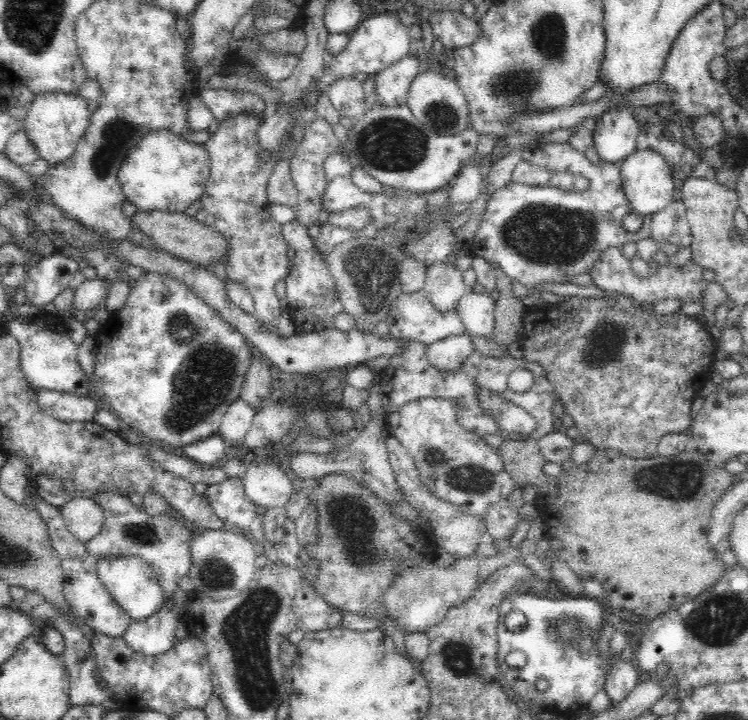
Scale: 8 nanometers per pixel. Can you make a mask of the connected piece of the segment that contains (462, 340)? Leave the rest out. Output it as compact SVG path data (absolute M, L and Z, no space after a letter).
M467 332L448 336L427 346L430 364L442 372L462 370L464 360L474 351L471 335Z

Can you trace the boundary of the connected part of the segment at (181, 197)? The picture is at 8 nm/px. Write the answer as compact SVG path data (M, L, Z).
M166 129L145 132L139 145L126 154L118 169L125 200L140 212L164 210L184 213L186 208L204 194L210 174L210 159L204 144L194 144Z

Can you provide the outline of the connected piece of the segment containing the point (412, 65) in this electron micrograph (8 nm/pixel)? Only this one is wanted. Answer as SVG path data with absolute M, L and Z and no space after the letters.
M412 55L380 70L375 74L378 102L388 106L406 103L410 86L419 73L420 60Z

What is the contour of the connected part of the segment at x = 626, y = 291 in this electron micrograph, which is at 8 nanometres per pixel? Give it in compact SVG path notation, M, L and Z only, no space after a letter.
M607 248L589 272L593 284L606 292L618 292L643 304L655 305L660 300L670 298L682 299L682 303L686 304L703 298L704 290L709 282L704 279L703 268L696 261L692 260L682 268L676 268L670 263L662 264L650 276L638 276L632 271L630 255L630 250L627 248Z

